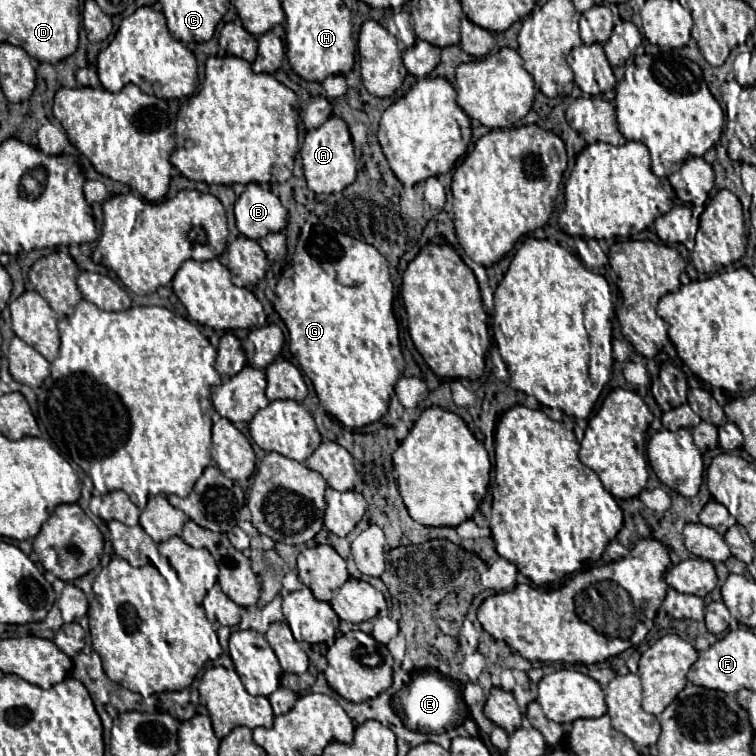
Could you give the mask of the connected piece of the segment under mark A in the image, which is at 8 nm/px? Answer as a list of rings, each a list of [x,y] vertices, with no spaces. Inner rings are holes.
[[[329,116],[325,124],[307,132],[303,146],[301,146],[301,158],[303,158],[307,186],[317,194],[341,192],[345,186],[353,184],[355,180],[355,174],[357,174],[355,150],[351,144],[349,128],[339,116]]]

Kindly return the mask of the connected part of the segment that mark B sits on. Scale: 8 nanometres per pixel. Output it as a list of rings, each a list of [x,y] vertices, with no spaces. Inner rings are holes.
[[[247,184],[245,192],[237,198],[235,218],[237,230],[251,240],[259,240],[287,226],[287,210],[273,192],[263,190],[259,184]]]

